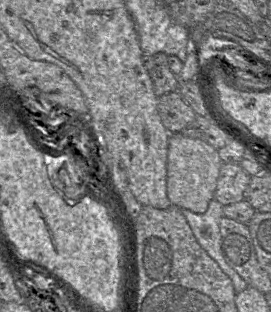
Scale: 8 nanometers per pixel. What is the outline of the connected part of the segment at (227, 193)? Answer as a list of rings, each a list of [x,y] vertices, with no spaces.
[[[222,163],[214,198],[223,206],[244,200],[250,178],[239,163]]]

